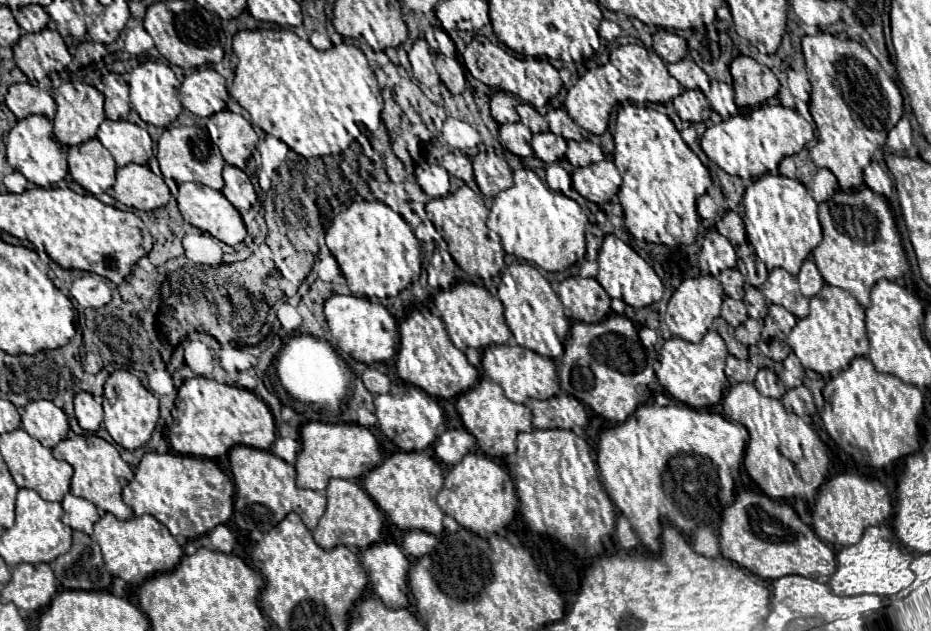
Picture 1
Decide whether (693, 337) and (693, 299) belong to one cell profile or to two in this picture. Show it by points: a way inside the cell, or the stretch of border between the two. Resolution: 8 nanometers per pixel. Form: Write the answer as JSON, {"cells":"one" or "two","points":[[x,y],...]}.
{"cells":"one","points":[[699,323]]}

